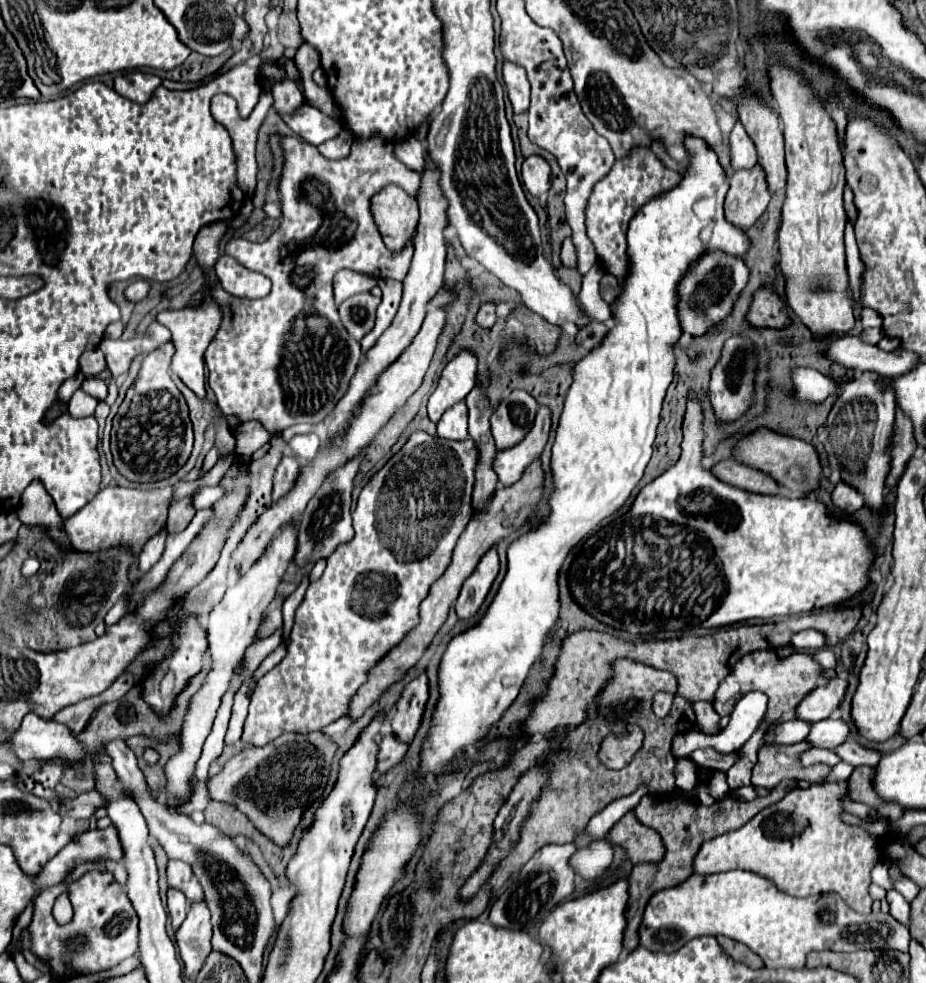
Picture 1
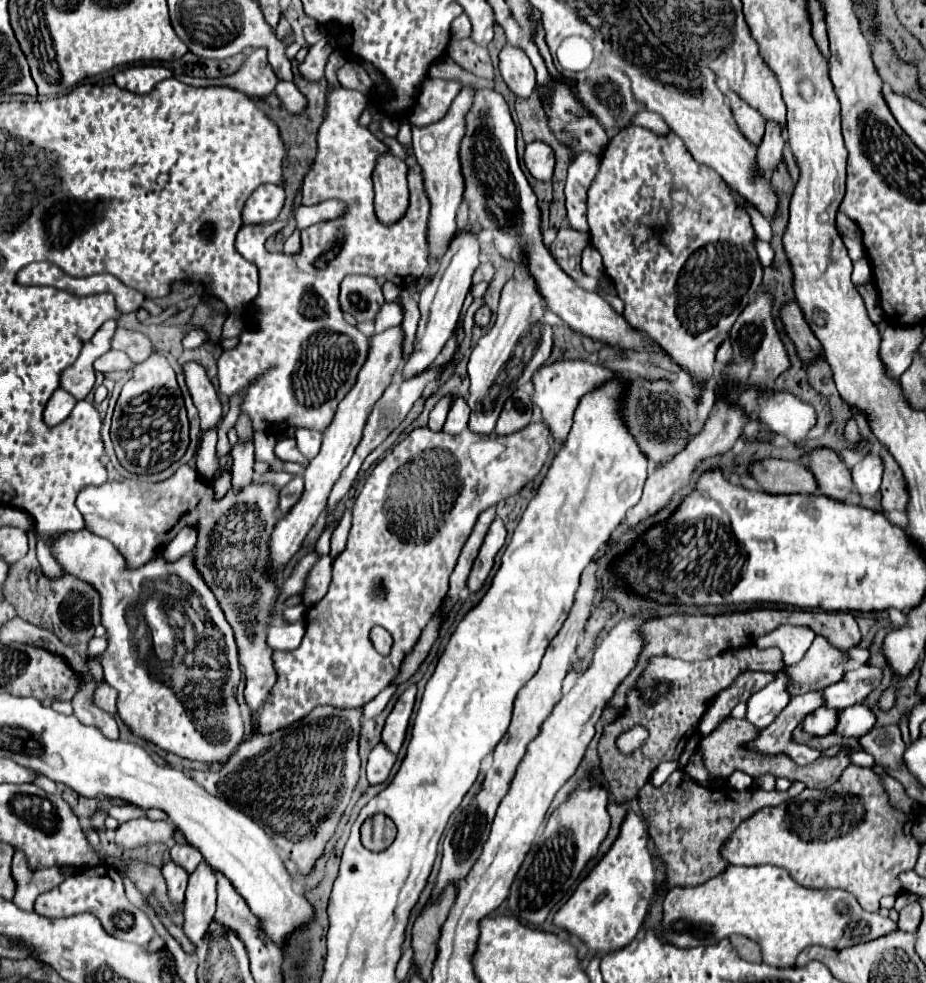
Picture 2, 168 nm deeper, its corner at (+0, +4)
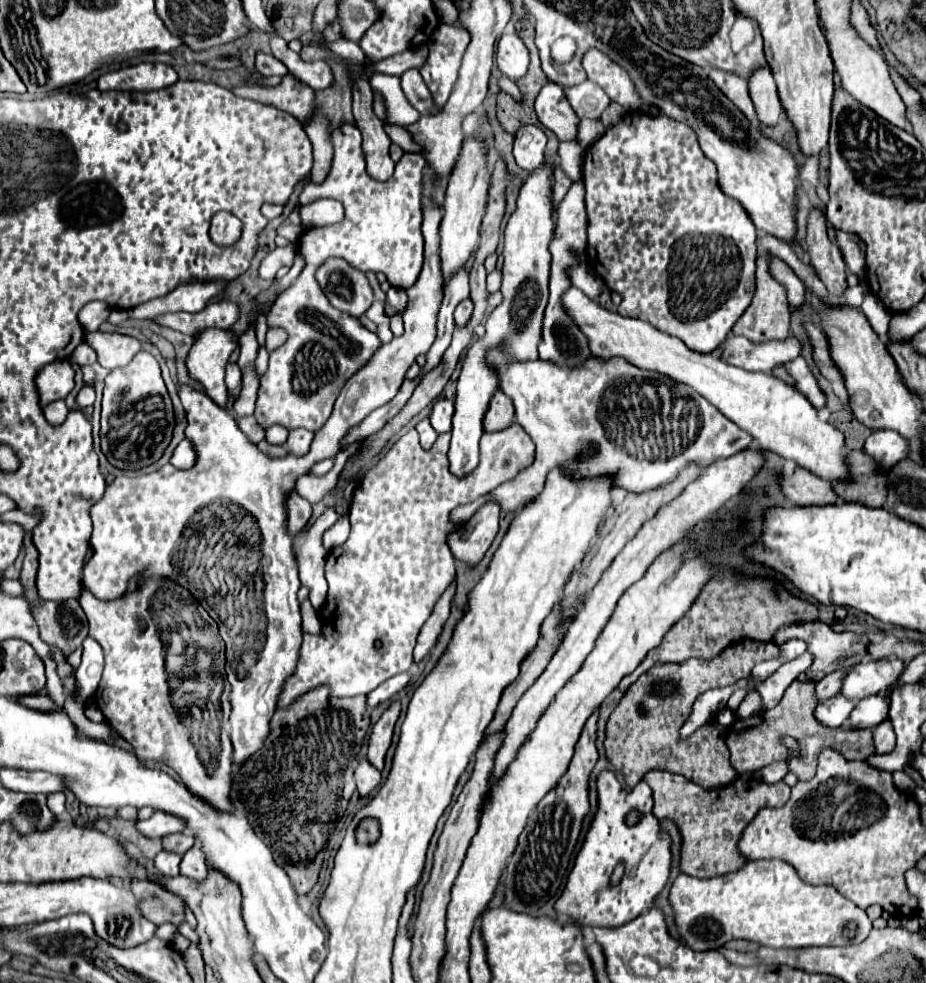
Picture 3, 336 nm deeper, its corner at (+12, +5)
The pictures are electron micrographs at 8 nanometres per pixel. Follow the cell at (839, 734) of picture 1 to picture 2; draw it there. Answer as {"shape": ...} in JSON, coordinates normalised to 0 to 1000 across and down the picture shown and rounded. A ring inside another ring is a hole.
{"shape":[[[923,716],[908,722],[908,730],[904,732],[904,739],[900,745],[908,747],[910,751],[930,751],[928,745],[936,747],[943,737],[945,737],[943,724],[932,716]]]}

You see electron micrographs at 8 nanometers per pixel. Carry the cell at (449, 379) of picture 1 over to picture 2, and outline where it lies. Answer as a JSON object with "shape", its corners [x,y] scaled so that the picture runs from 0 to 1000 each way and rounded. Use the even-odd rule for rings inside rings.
{"shape":[[[483,401],[483,403],[474,405],[474,409],[468,413],[468,417],[463,421],[463,431],[461,431],[465,437],[476,437],[478,435],[478,429],[483,425],[483,419],[485,419],[485,413],[487,413],[489,405],[491,405],[489,401]]]}

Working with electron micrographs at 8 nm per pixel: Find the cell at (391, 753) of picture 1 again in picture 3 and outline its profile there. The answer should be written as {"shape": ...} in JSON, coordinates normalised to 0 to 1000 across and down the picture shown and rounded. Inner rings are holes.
{"shape":[[[392,772],[386,782],[383,782],[383,795],[386,795],[386,805],[390,811],[398,809],[403,803],[409,801],[411,797],[411,786],[396,774]]]}

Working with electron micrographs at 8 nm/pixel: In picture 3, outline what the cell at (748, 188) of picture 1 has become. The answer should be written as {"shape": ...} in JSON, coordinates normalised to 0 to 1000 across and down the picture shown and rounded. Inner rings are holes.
{"shape":[[[830,66],[815,70],[809,78],[809,95],[817,113],[817,119],[826,127],[837,127],[843,117],[843,103],[839,99],[839,86],[835,82]]]}

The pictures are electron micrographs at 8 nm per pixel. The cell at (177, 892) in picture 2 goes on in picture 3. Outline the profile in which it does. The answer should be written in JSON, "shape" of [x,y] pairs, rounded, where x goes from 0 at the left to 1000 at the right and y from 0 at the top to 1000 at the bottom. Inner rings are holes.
{"shape":[[[174,866],[170,868],[170,872],[165,874],[167,878],[167,884],[174,886],[176,890],[193,890],[193,878],[195,878],[195,870],[191,868],[183,868],[183,866]]]}

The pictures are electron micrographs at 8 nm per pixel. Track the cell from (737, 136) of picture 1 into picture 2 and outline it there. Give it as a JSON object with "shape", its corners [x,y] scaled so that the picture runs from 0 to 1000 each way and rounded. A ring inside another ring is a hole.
{"shape":[[[787,94],[787,104],[789,104],[792,120],[796,128],[800,128],[800,134],[805,136],[805,140],[809,140],[809,144],[820,149],[824,140],[824,132],[826,132],[826,122],[822,120],[822,116],[792,94]]]}

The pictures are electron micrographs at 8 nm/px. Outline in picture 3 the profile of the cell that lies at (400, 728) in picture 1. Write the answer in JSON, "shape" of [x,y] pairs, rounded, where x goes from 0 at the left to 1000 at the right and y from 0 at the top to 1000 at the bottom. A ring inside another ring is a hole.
{"shape":[[[424,715],[416,725],[414,729],[405,736],[401,748],[398,748],[398,764],[396,764],[396,772],[398,776],[414,784],[414,778],[416,778],[416,766],[422,758],[422,750],[424,750],[424,740],[431,731],[431,715]]]}

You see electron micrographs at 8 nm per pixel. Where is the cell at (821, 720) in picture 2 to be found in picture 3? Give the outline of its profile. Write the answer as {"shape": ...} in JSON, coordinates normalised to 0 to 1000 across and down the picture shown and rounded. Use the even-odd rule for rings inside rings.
{"shape":[[[904,705],[900,707],[897,711],[891,711],[884,715],[882,719],[882,731],[889,736],[889,738],[895,738],[895,740],[908,740],[917,733],[917,725],[921,723],[923,719],[923,713],[915,711],[913,707]]]}

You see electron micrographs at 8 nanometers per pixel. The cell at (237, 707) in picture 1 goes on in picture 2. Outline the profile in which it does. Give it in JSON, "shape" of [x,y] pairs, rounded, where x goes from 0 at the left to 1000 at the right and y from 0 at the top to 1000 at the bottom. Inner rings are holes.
{"shape":[[[299,630],[290,640],[288,646],[288,655],[297,661],[314,662],[323,659],[325,649],[329,645],[329,634],[323,632],[315,635],[301,634]]]}

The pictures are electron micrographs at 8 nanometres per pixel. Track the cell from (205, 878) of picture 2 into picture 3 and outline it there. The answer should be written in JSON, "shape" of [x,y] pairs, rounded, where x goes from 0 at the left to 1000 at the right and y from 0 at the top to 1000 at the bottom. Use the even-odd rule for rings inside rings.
{"shape":[[[213,858],[198,870],[195,876],[195,888],[211,894],[211,896],[219,896],[224,892],[224,880],[221,880],[221,868],[217,868],[217,864],[213,864]]]}

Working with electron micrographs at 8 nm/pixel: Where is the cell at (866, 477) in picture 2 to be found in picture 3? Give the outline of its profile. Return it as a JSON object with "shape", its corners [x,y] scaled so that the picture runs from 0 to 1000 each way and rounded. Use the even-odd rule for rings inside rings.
{"shape":[[[949,436],[934,449],[934,461],[941,463],[951,475],[960,475],[982,465],[982,449],[971,445],[969,438]]]}

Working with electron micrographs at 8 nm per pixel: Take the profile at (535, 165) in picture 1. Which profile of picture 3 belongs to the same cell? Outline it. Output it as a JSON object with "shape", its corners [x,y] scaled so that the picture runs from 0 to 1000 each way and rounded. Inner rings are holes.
{"shape":[[[580,127],[560,129],[554,145],[554,158],[558,168],[567,174],[578,174],[589,164],[586,158],[589,148],[591,148],[591,137],[586,135],[584,129]]]}

